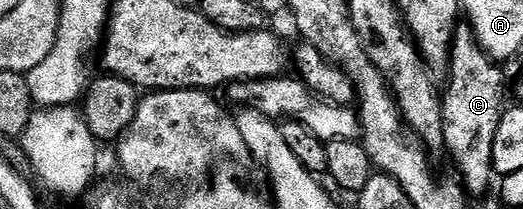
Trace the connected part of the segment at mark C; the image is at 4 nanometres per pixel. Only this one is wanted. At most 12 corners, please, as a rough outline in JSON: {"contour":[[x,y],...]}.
{"contour":[[471,27],[452,39],[444,146],[469,192],[494,180],[503,66]]}

